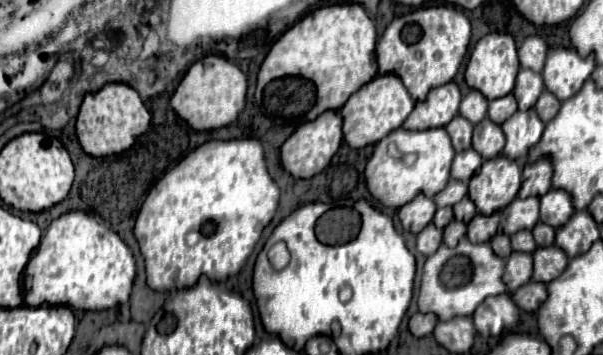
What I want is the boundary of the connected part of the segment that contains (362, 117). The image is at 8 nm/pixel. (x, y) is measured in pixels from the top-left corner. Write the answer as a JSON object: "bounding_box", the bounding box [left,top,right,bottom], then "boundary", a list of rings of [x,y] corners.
{"bounding_box":[339,74,415,148],"boundary":[[[385,74],[385,76],[375,76],[375,80],[367,82],[359,92],[355,92],[347,104],[339,110],[343,116],[343,140],[353,148],[365,148],[369,144],[379,142],[383,136],[389,132],[401,128],[409,112],[413,110],[415,100],[409,96],[407,88],[395,74]]]}

